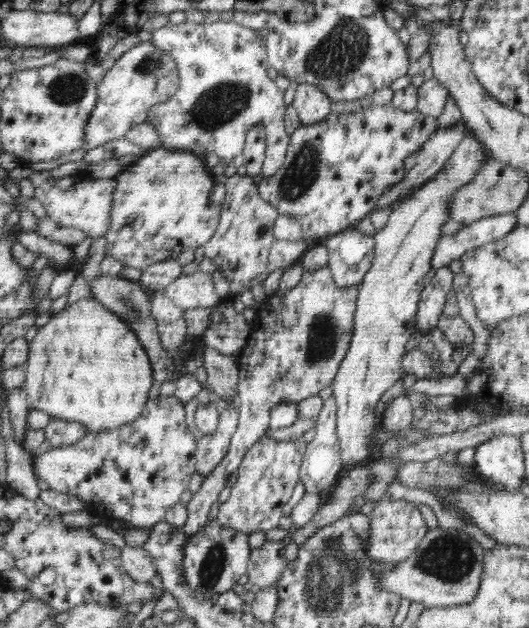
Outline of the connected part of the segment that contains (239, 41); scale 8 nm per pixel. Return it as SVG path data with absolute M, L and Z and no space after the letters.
M186 20L174 26L162 26L159 29L156 29L150 41L153 41L156 47L160 47L160 49L168 51L168 54L173 56L177 63L177 72L180 78L179 90L177 91L177 94L173 98L170 98L170 101L164 102L164 104L152 106L152 108L150 108L150 112L148 113L147 120L150 122L150 124L152 124L152 126L154 126L156 133L158 133L160 146L164 149L172 149L174 151L191 152L201 157L204 157L210 153L214 153L216 156L219 156L225 165L238 167L244 162L244 154L242 152L245 147L246 135L249 129L251 129L253 125L262 124L264 125L264 130L266 131L266 152L265 161L263 162L263 167L261 169L262 173L260 174L259 178L272 177L284 162L290 137L285 130L284 114L287 107L286 104L284 104L284 92L281 92L278 89L275 80L272 80L272 78L268 77L267 71L270 67L264 39L258 37L254 30L240 25L240 23L235 20L219 20L211 23L206 23L204 20L202 23L194 25L192 25L190 21Z

